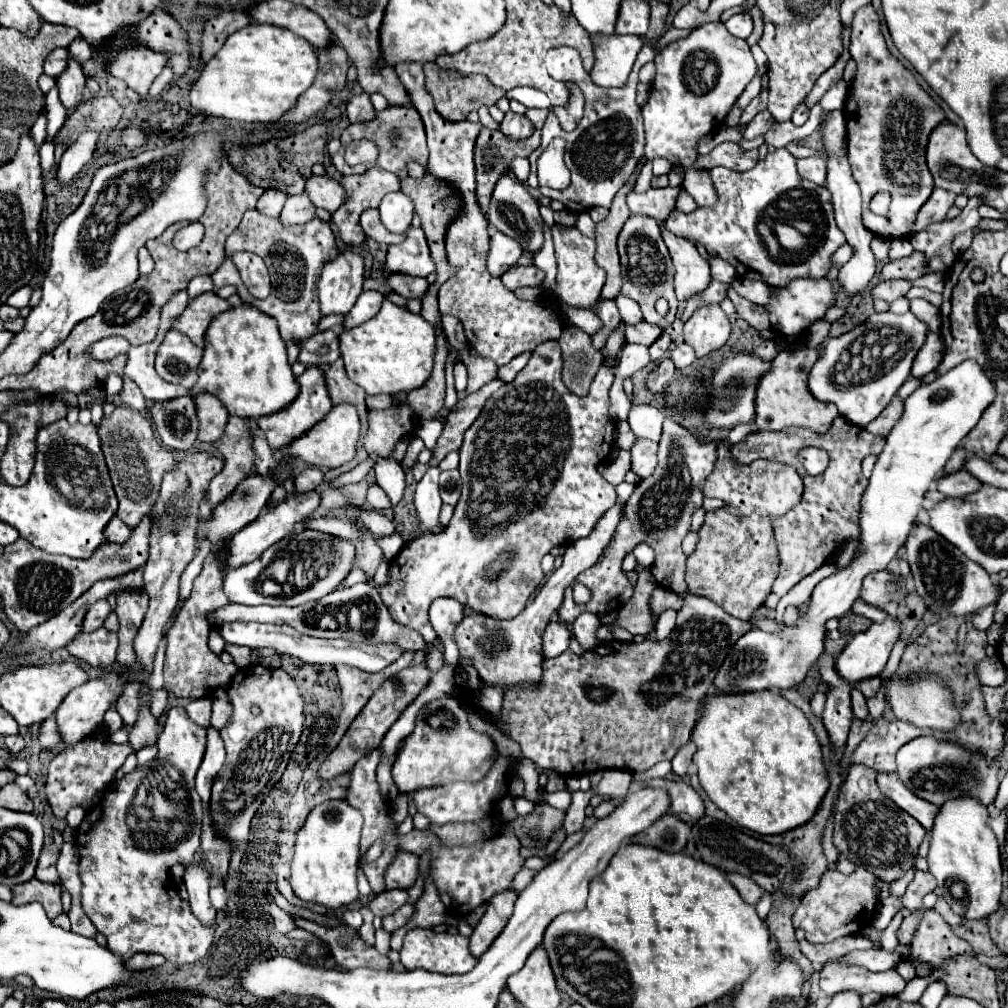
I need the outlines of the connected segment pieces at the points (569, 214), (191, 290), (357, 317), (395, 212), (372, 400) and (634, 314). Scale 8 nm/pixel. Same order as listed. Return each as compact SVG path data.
M562 211L562 213L554 213L554 221L556 225L564 225L564 227L574 227L576 225L576 219L578 219L578 213L574 211Z
M201 275L198 277L195 277L190 281L187 287L189 301L191 301L193 298L198 296L201 293L212 291L212 279L208 275Z
M364 291L364 293L358 297L354 309L352 309L352 311L348 313L348 317L344 319L344 329L352 329L352 327L368 321L370 317L374 317L374 315L378 313L380 305L382 305L382 299L384 299L384 297L382 297L378 291Z
M402 191L388 193L380 203L380 217L388 231L406 233L414 217L414 203Z
M368 395L366 397L366 403L368 403L368 409L388 409L392 405L392 397L388 395Z
M618 295L615 302L617 304L621 318L626 324L636 324L643 320L643 315L639 305L625 295Z

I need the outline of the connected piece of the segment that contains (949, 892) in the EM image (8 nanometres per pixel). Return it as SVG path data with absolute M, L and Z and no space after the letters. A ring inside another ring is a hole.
M958 799L948 801L940 807L932 829L930 853L928 853L928 869L938 881L938 891L950 905L950 909L966 919L988 919L990 913L998 911L1000 893L1002 893L1002 863L1000 863L1000 849L994 833L988 827L988 809L978 799Z

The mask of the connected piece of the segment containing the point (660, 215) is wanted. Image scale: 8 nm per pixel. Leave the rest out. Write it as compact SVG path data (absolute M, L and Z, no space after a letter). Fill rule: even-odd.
M682 187L648 189L646 193L630 193L628 207L634 215L648 215L664 223L666 217L676 209L676 197Z

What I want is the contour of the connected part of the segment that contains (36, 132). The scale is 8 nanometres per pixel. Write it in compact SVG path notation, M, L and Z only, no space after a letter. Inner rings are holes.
M46 109L38 115L38 119L36 119L36 123L30 131L32 131L32 137L34 137L36 145L42 145L44 139L46 139Z

